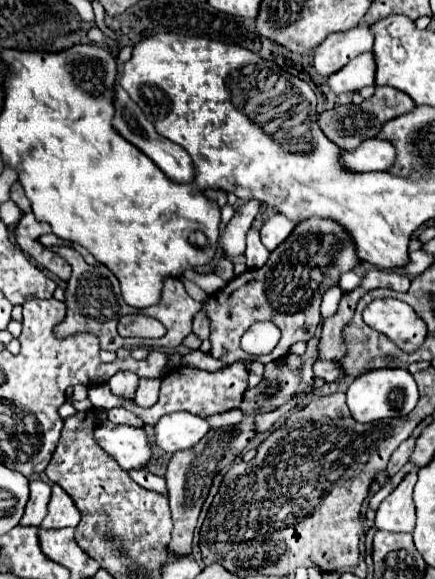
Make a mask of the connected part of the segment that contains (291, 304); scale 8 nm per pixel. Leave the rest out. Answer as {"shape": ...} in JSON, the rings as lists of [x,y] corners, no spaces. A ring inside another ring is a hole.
{"shape":[[[309,219],[307,223],[299,223],[259,271],[245,271],[231,279],[207,301],[205,309],[211,319],[211,357],[225,365],[247,359],[269,363],[287,355],[293,343],[309,341],[321,321],[319,305],[323,293],[339,281],[343,271],[353,269],[357,261],[355,247],[339,225],[329,219]],[[257,321],[271,321],[281,329],[281,341],[263,357],[247,355],[239,347],[241,335]]]}

